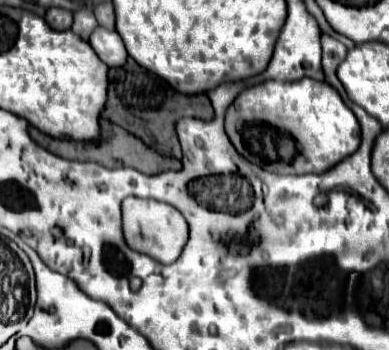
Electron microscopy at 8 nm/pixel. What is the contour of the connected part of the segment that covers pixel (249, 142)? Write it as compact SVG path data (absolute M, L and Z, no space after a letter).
M313 78L297 82L267 80L243 90L227 110L225 132L241 156L275 174L321 174L333 168L333 164L341 162L345 156L353 154L361 144L359 122L345 106L337 90L327 82L317 82Z

